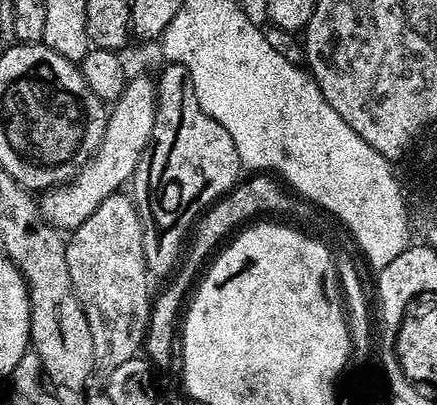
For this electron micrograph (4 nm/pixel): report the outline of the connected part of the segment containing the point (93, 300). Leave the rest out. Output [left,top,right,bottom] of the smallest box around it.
[66,193,152,379]

